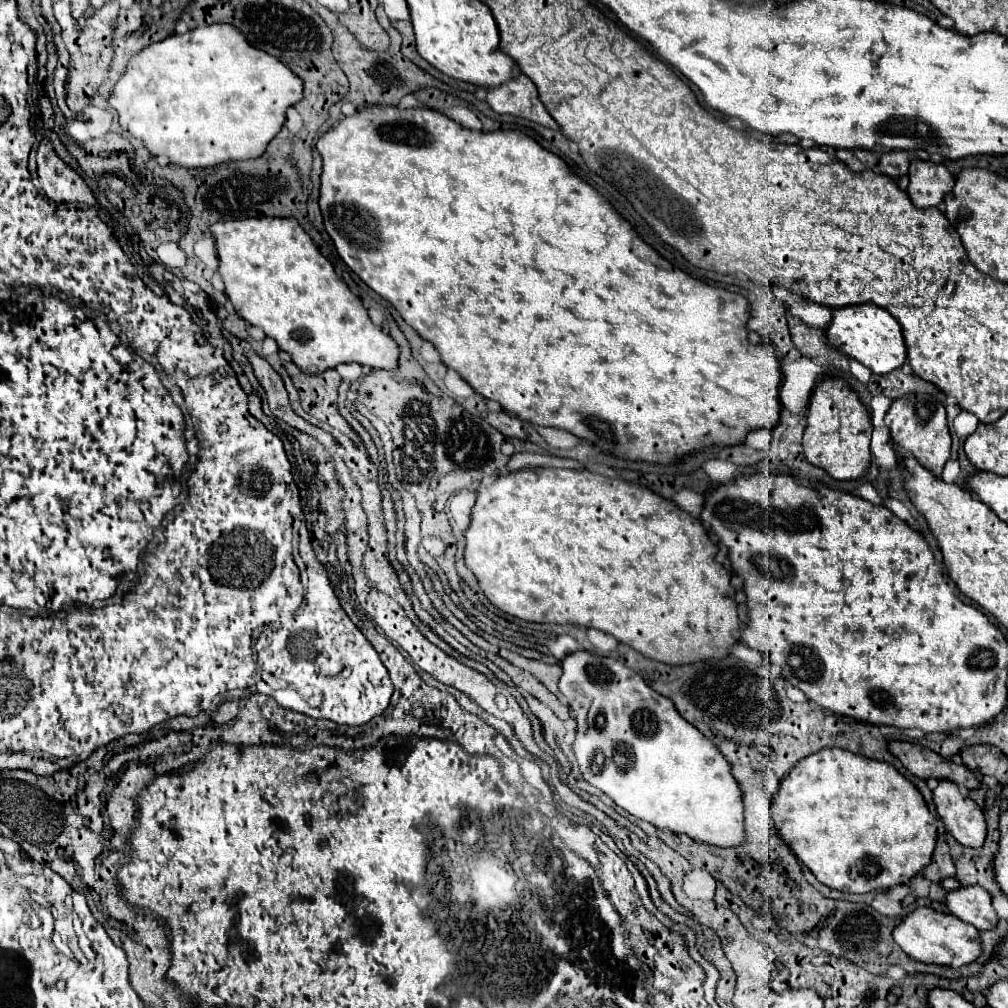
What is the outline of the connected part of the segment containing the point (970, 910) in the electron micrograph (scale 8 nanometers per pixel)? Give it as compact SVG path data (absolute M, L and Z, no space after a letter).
M961 886L947 892L945 906L953 916L973 924L977 930L993 928L999 920L991 906L991 894L981 886Z

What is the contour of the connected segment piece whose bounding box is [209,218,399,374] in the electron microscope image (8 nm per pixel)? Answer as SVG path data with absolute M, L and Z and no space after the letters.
M245 218L245 220L227 220L227 222L217 222L213 224L211 228L211 236L215 238L215 244L217 244L217 258L219 258L219 274L221 274L221 280L225 284L225 294L227 298L233 302L237 314L249 322L251 326L259 326L269 338L277 340L277 346L279 350L291 354L291 360L305 372L305 374L321 374L323 370L329 370L329 368L335 368L337 364L343 364L343 362L357 362L357 364L363 364L363 366L369 366L369 368L383 368L383 370L395 370L397 368L397 356L399 356L399 348L395 344L393 338L389 338L379 326L375 326L369 316L367 316L367 310L365 306L361 304L361 300L347 288L345 282L341 282L331 266L331 262L317 250L317 246L313 244L311 236L299 226L297 220L293 218Z

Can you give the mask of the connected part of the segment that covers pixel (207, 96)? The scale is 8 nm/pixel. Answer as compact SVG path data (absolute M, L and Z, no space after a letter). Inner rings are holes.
M209 24L185 34L171 34L133 54L107 102L119 112L121 128L143 140L153 156L167 156L169 164L185 168L207 168L229 160L259 158L281 130L287 108L301 100L301 92L303 82L277 58L249 46L233 26Z

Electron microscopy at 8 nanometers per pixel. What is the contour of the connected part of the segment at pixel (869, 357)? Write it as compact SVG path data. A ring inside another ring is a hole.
M855 304L833 310L831 322L825 330L825 340L831 348L861 362L875 374L887 374L895 368L901 368L907 360L899 322L877 304Z

